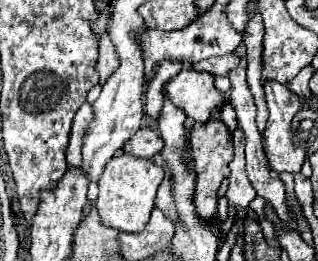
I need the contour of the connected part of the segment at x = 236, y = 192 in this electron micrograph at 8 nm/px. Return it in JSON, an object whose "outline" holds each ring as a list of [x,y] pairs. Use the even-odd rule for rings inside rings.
{"outline":[[[240,128],[234,130],[232,142],[234,142],[234,160],[230,162],[232,174],[230,174],[230,184],[228,184],[228,190],[226,190],[226,198],[228,198],[228,204],[232,204],[236,208],[246,208],[256,198],[256,192],[254,192],[254,188],[248,182],[248,176],[246,176],[244,134],[242,134]]]}

